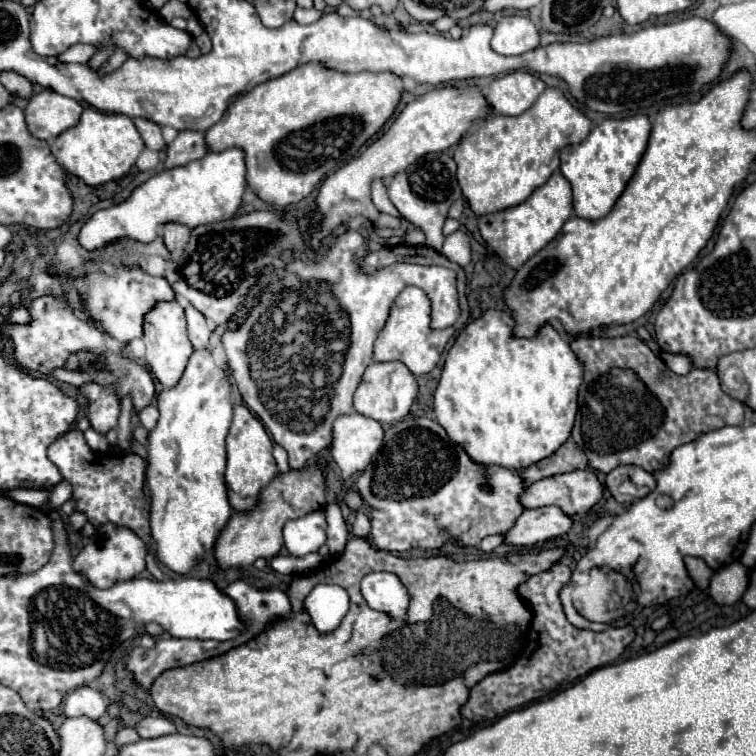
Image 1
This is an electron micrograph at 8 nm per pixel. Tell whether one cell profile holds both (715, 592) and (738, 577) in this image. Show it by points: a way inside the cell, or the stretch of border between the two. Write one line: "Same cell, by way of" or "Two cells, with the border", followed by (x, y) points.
Same cell, by way of (726, 588)

